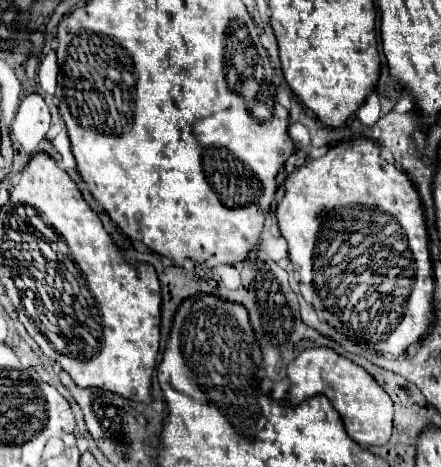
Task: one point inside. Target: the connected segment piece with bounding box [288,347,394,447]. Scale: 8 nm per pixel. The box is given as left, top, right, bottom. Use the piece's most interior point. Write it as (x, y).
(366, 409)

